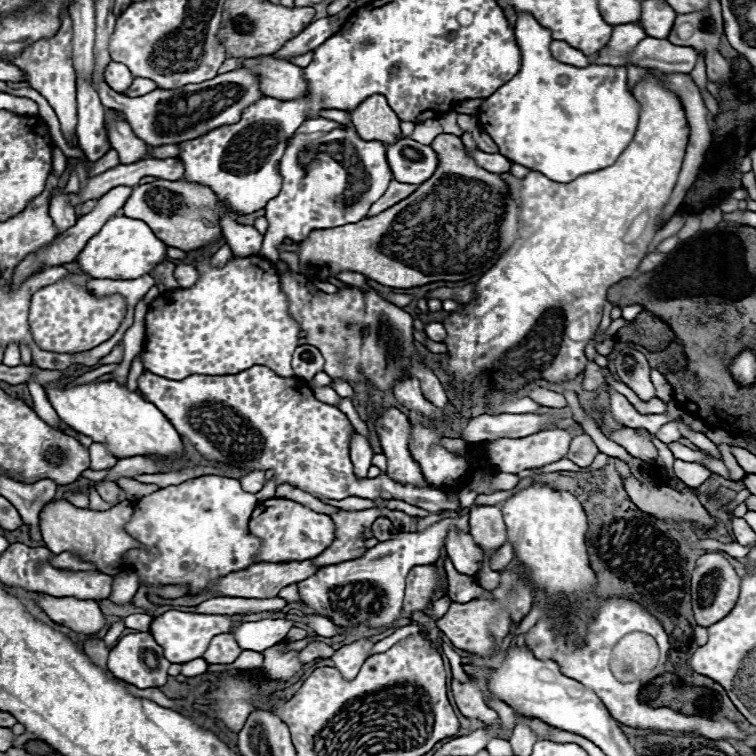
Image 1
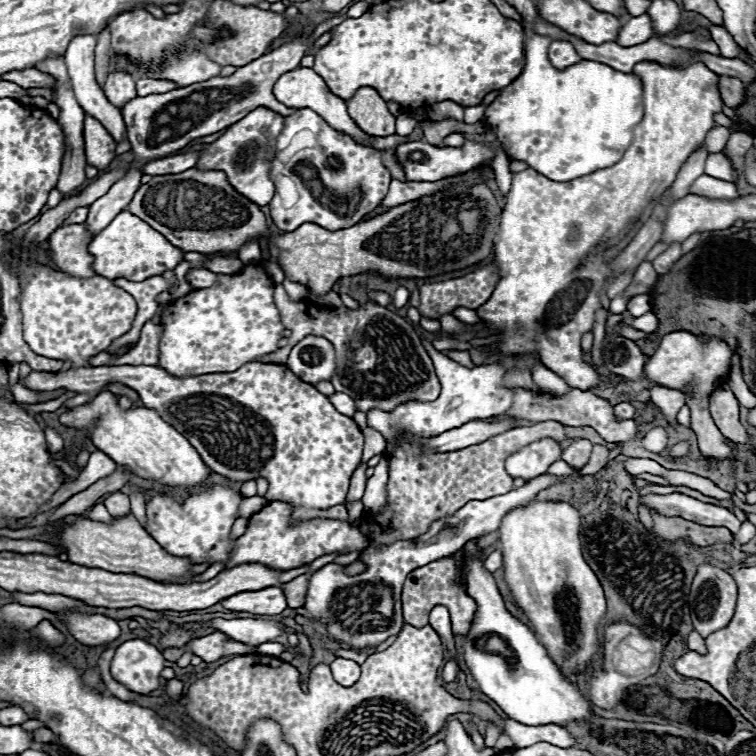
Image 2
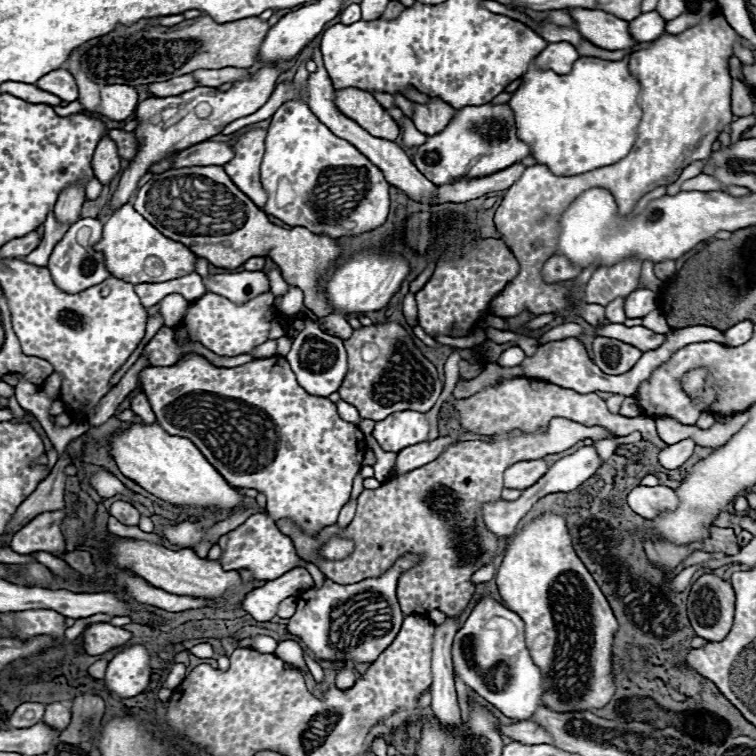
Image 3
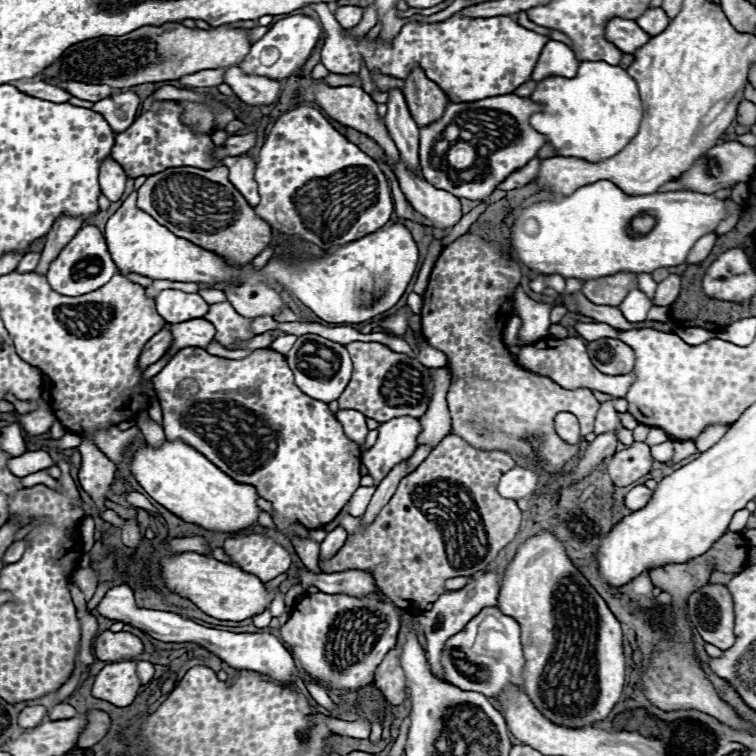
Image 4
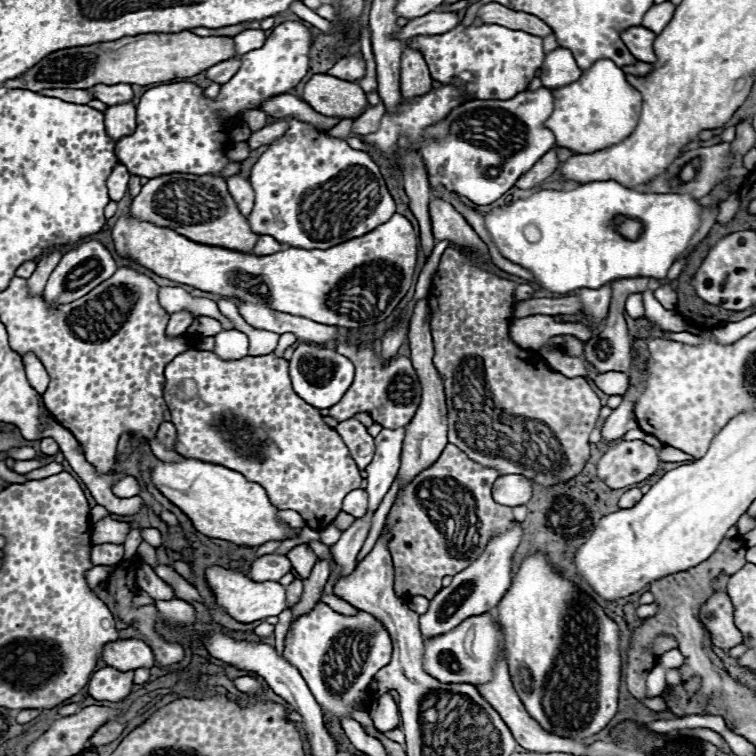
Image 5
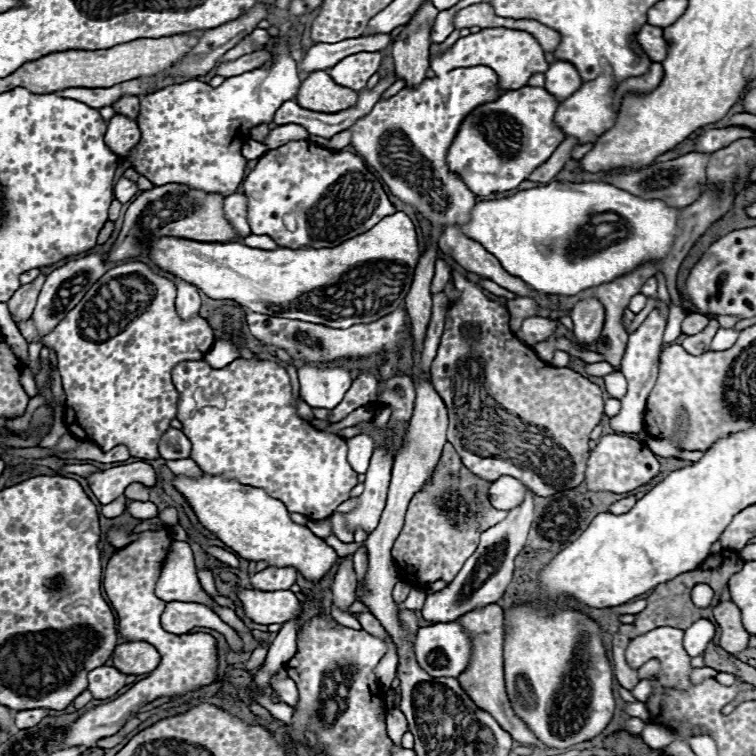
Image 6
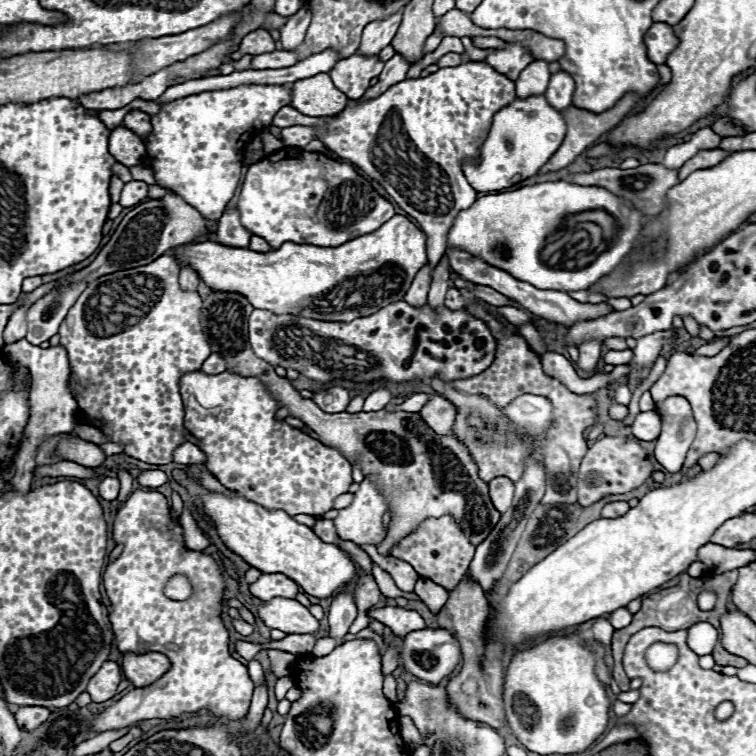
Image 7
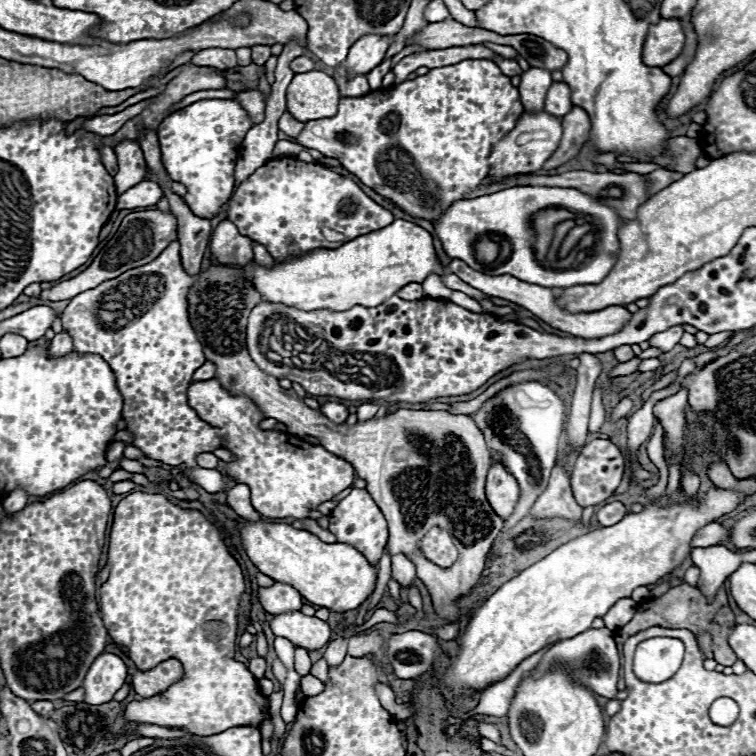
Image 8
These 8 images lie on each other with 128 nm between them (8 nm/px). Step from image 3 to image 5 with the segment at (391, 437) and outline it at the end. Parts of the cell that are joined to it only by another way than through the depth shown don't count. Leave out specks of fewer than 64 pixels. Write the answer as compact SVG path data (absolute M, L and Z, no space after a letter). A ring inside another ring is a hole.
M404 428L400 430L382 430L376 436L376 454L374 460L366 466L368 472L368 508L372 512L380 506L384 500L386 492L390 490L398 468L400 468L400 450L402 450L402 440L404 440Z

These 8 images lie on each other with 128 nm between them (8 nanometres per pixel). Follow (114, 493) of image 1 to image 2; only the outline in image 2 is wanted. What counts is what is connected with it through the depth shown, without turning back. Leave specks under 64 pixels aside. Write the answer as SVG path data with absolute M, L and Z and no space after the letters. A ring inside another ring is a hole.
M116 492L116 494L108 496L104 504L108 506L108 512L110 512L114 518L122 518L122 516L128 516L128 514L130 514L130 500L128 500L128 496L122 494L122 492Z

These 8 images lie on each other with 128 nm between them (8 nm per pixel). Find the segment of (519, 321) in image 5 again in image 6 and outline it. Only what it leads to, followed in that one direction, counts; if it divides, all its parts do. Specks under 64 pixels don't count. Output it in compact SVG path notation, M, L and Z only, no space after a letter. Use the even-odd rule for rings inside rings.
M528 316L528 318L524 318L521 328L515 335L524 344L532 346L536 342L544 342L546 338L550 338L554 334L554 330L556 330L556 322L554 320Z

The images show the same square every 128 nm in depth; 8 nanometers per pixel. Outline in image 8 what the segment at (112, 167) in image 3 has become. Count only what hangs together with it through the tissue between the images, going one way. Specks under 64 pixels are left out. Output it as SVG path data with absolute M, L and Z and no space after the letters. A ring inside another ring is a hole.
M144 180L134 188L126 190L124 194L120 194L116 208L122 210L122 208L138 208L138 206L156 206L160 198L162 198L160 186L152 180Z

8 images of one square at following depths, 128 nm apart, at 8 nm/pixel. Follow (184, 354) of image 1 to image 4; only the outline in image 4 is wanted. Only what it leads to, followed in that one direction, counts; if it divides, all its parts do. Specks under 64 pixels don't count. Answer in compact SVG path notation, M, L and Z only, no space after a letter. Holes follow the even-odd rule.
M228 302L212 304L204 318L216 326L214 340L218 340L226 348L230 348L236 340L250 340L254 336L248 330L252 320L240 316Z

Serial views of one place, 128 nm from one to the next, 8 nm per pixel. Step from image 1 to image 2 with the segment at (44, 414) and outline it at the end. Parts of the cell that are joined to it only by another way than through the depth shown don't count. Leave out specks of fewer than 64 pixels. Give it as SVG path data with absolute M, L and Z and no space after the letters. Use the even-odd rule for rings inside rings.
M46 426L45 436L48 447L53 454L60 453L64 450L64 440L55 429Z

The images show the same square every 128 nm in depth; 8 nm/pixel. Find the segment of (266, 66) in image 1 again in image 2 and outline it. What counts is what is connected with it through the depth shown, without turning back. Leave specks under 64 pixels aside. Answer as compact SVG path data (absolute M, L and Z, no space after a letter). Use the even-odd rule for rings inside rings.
M296 68L296 70L290 70L290 72L284 72L278 82L274 84L274 96L278 102L282 102L284 106L288 108L310 108L314 110L320 118L324 118L324 122L328 122L332 128L336 128L338 132L344 132L348 136L352 136L356 142L364 144L364 140L370 140L370 136L366 132L362 132L354 122L352 118L348 116L346 112L346 102L332 94L330 88L324 84L324 80L310 68Z

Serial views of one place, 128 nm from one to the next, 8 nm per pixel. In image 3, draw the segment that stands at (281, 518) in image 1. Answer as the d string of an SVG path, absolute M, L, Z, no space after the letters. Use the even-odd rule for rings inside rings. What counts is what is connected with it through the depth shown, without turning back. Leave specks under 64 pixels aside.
M254 514L250 516L244 524L240 524L236 530L228 532L228 542L226 542L226 550L220 558L222 566L226 570L240 570L240 568L248 568L256 580L276 580L280 578L284 572L300 566L304 568L306 562L302 558L298 558L294 544L290 540L290 536L282 534L274 520L268 514ZM334 536L324 548L322 548L322 556L324 558L330 558L330 560L340 560L340 558L346 558L350 552L354 550L354 544L350 540L344 540L340 536Z

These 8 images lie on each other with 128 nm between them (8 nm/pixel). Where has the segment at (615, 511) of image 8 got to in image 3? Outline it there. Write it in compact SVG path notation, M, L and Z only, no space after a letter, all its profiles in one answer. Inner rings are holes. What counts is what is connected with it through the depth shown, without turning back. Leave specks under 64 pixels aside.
M636 486L628 494L628 506L644 518L654 518L662 510L674 510L676 504L678 504L678 498L674 490L666 486L654 486L654 488Z

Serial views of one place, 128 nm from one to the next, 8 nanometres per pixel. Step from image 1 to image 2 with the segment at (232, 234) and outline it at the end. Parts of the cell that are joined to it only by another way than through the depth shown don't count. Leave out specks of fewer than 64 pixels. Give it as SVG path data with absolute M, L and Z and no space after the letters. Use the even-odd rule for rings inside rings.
M248 242L248 244L244 244L244 246L238 250L238 258L240 258L244 264L258 262L258 260L262 258L262 254L260 254L260 244L258 244L258 242Z

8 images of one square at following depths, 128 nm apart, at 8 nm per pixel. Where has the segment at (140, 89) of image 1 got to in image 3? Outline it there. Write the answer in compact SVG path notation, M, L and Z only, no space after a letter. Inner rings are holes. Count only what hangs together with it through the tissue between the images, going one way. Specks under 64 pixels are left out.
M184 74L184 76L172 78L172 80L166 80L166 82L154 82L154 84L150 84L148 90L154 96L164 98L164 96L176 96L180 92L188 92L188 88L196 88L196 86L198 86L196 78L192 74Z

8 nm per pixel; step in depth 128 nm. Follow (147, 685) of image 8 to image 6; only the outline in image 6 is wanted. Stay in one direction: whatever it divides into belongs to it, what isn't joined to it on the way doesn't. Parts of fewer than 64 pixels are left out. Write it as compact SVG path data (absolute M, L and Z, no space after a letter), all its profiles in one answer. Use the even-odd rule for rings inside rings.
M126 642L114 650L114 666L124 674L150 674L160 664L160 654L148 642Z

